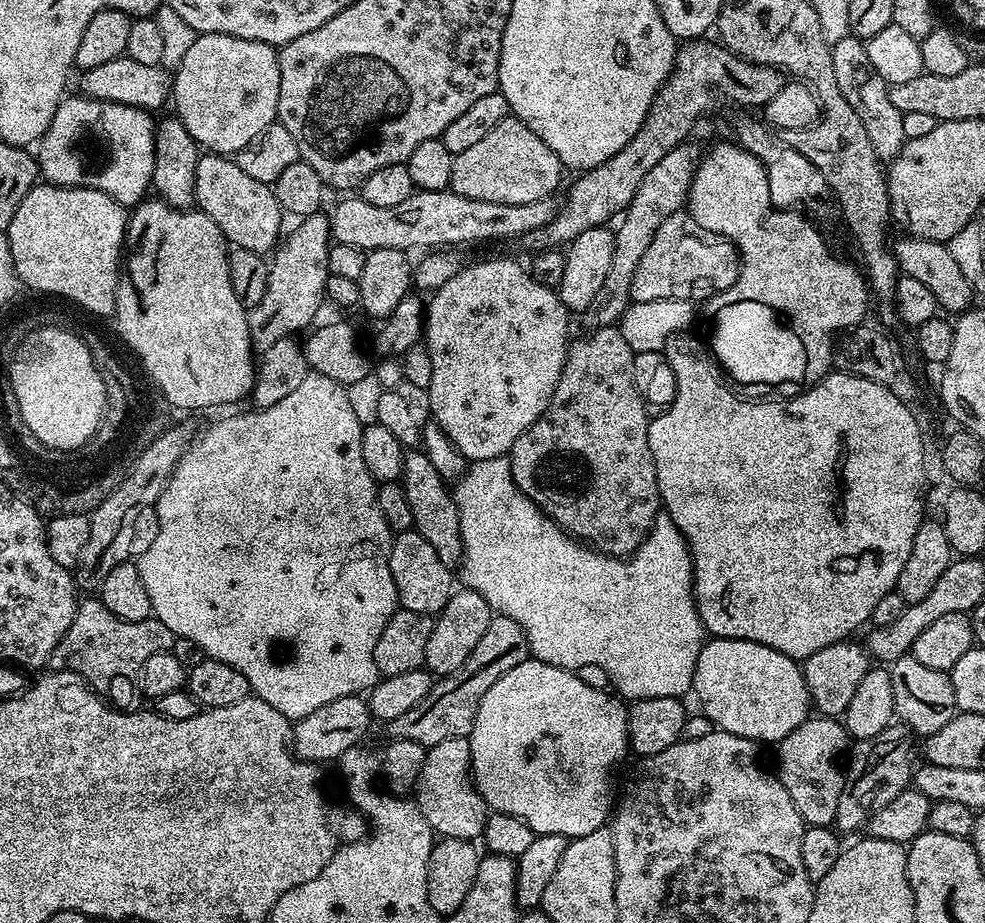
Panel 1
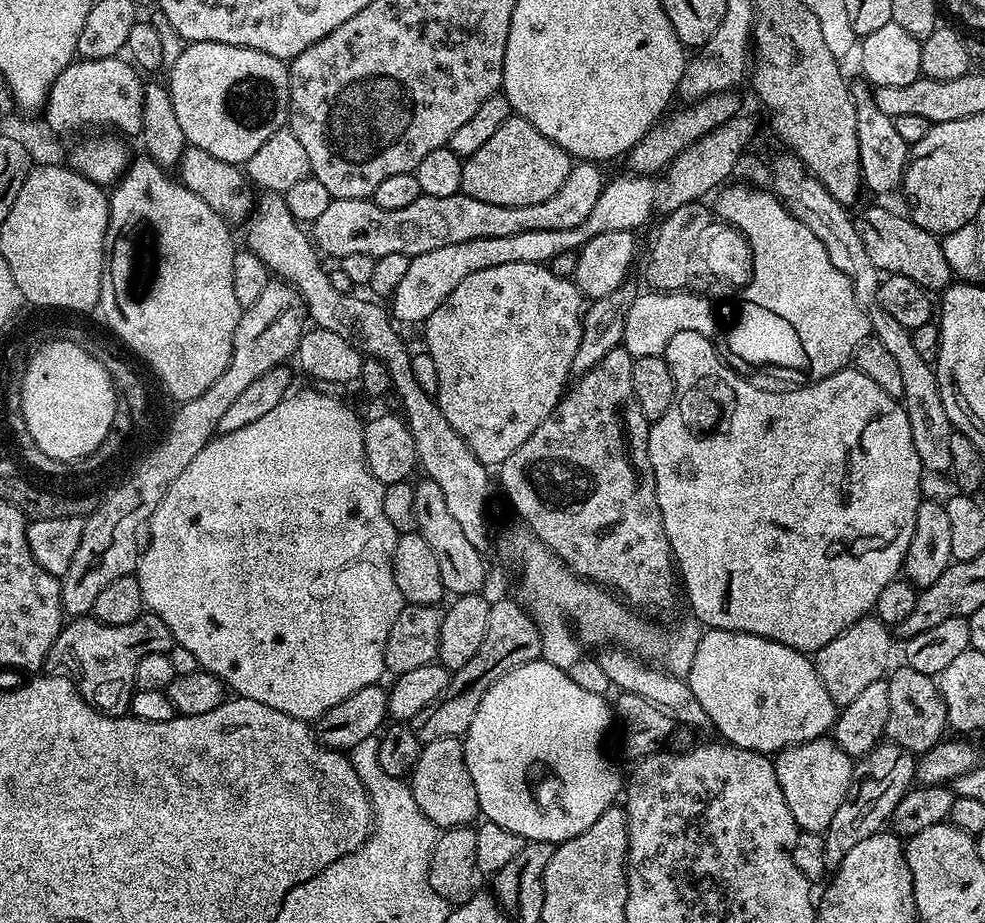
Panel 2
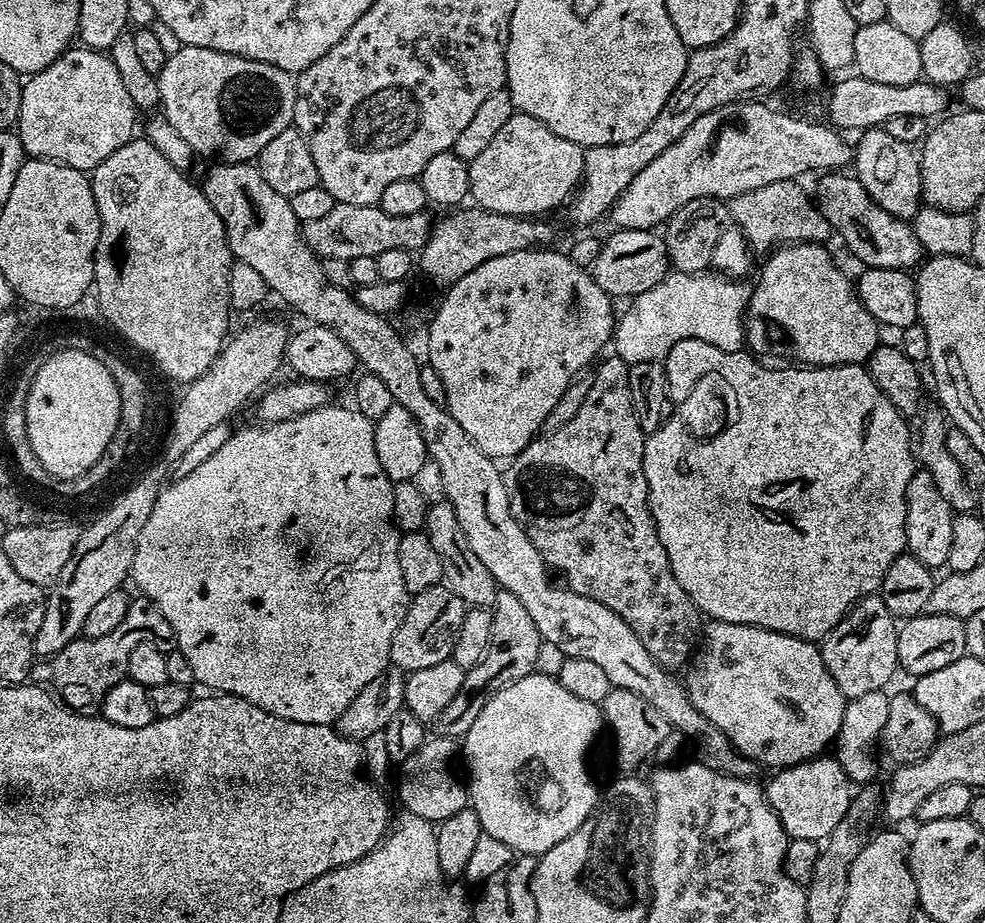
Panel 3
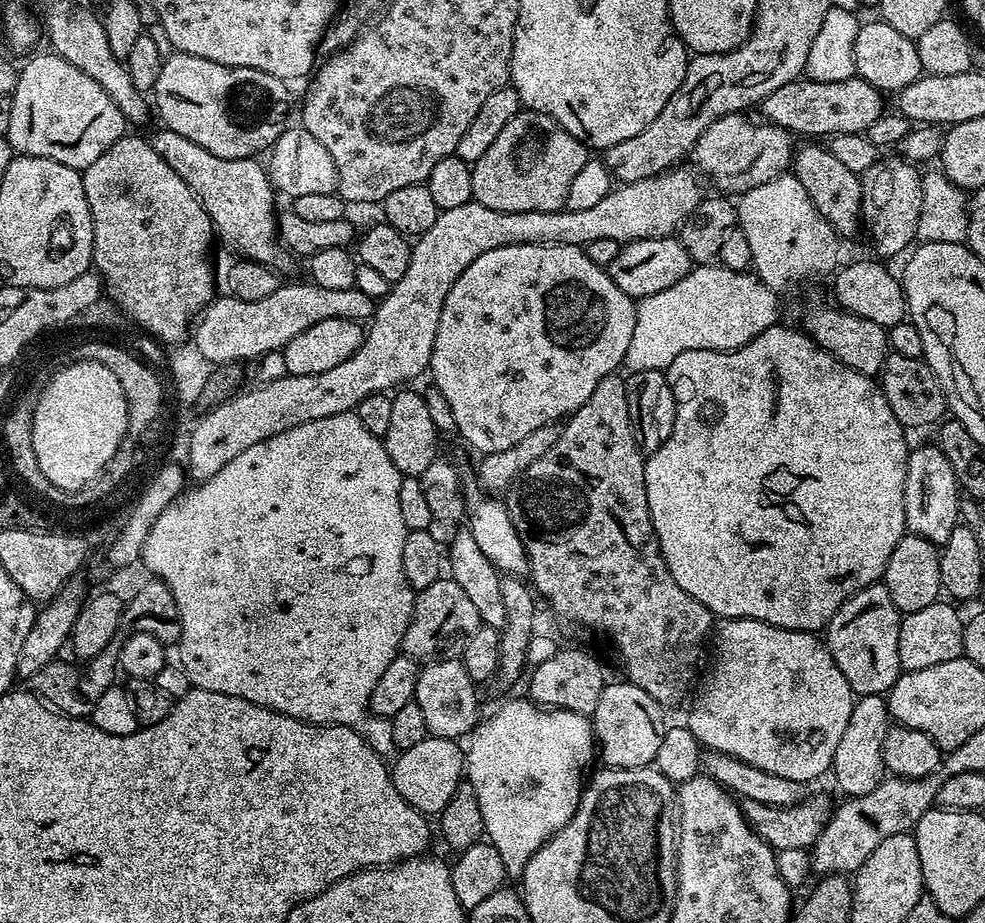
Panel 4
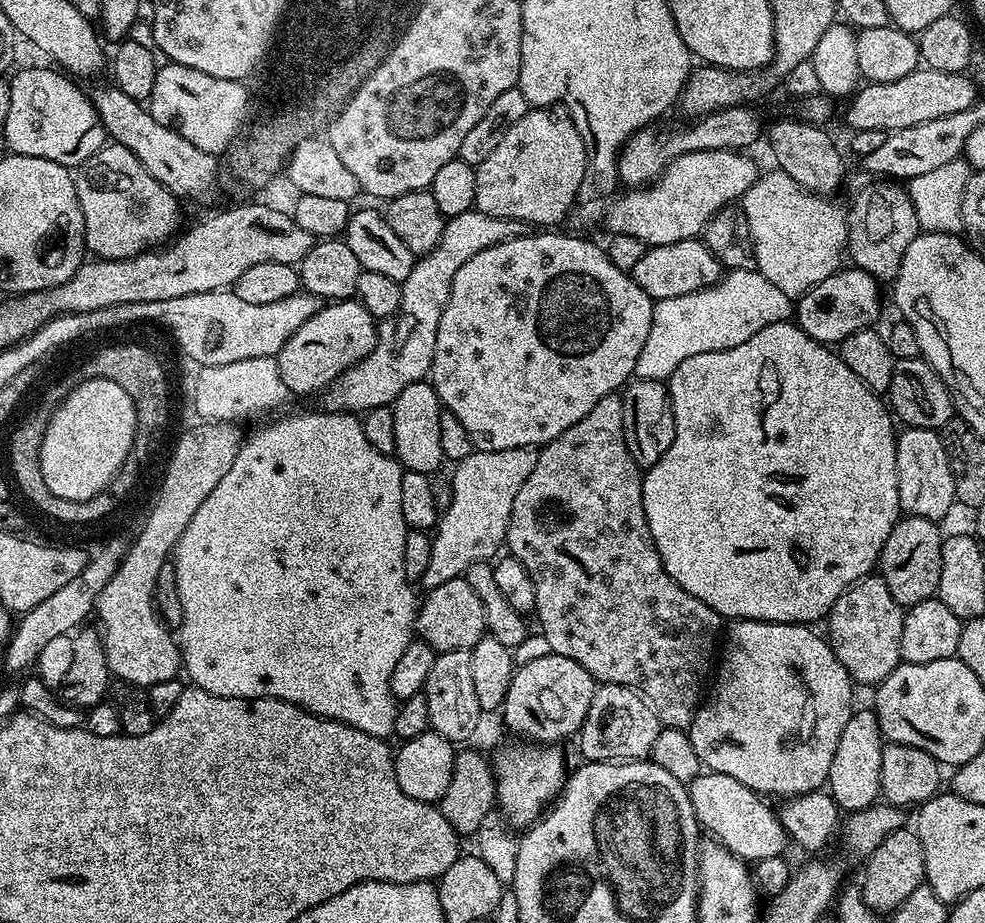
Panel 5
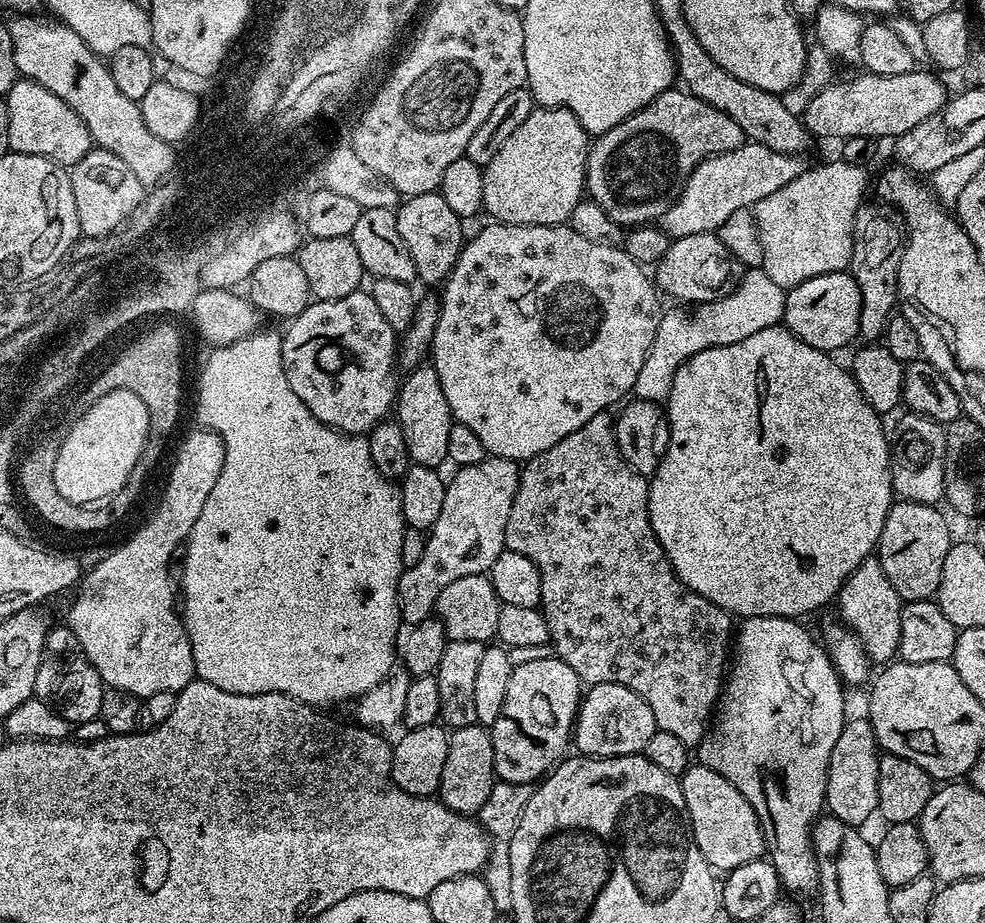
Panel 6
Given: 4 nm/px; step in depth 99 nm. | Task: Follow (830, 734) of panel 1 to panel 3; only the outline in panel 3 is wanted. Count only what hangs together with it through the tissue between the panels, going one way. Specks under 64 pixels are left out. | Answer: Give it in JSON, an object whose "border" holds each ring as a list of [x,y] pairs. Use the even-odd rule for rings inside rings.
{"border":[[[821,754],[812,760],[804,760],[789,768],[781,768],[769,784],[766,795],[769,806],[776,811],[789,838],[806,838],[823,842],[828,839],[834,826],[846,818],[854,799],[852,779],[831,755]]]}

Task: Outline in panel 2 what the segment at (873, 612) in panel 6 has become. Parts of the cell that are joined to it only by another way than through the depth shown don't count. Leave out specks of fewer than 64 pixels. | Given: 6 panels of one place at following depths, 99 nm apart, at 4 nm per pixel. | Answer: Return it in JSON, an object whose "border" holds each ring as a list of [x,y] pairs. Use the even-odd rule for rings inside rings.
{"border":[[[869,614],[864,619],[854,622],[842,634],[838,634],[838,638],[819,648],[814,654],[818,678],[822,678],[826,694],[830,694],[836,705],[843,706],[854,702],[854,698],[858,698],[858,693],[866,690],[870,682],[885,679],[889,671],[888,663],[892,660],[892,640],[894,641],[894,636],[889,625]]]}

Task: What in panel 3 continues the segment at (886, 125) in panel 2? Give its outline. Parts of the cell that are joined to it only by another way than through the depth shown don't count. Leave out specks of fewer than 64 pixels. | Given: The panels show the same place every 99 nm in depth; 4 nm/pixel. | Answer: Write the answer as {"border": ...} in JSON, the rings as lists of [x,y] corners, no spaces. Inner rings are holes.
{"border":[[[883,126],[865,128],[859,133],[860,141],[854,144],[854,175],[862,182],[862,186],[890,214],[899,220],[911,221],[922,207],[922,174],[920,173],[920,157],[917,149],[911,144],[901,142],[886,134]]]}

